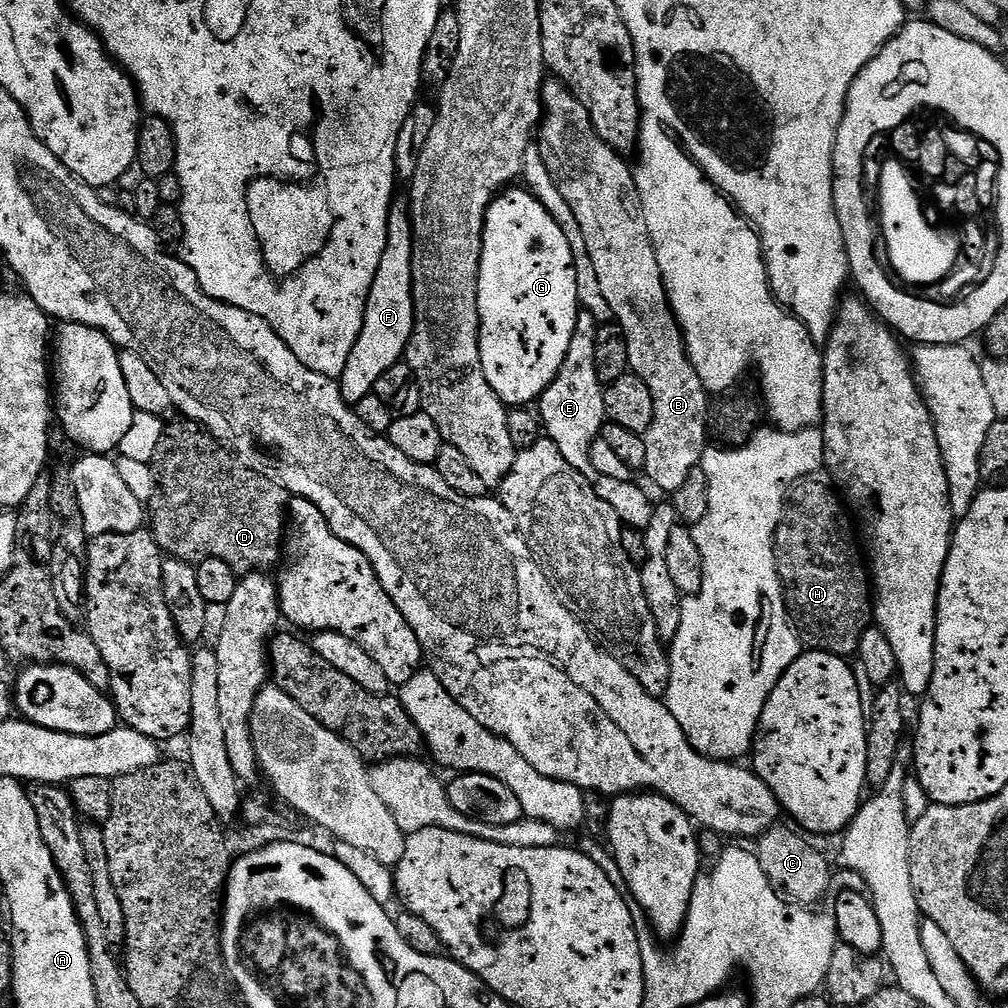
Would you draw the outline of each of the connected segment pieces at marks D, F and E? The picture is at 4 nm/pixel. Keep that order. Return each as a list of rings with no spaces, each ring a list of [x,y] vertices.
[[[176,418],[173,424],[171,422],[165,423],[164,433],[158,442],[158,450],[154,454],[152,464],[156,473],[156,493],[152,495],[150,501],[150,531],[152,537],[156,539],[156,544],[159,546],[161,553],[167,554],[173,560],[185,560],[187,564],[193,566],[210,558],[222,558],[222,562],[226,562],[237,574],[272,570],[275,564],[279,565],[281,563],[282,545],[286,535],[288,502],[290,499],[290,493],[282,485],[249,468],[239,456],[233,453],[231,447],[225,446],[221,441],[217,440],[207,428],[187,418]]]
[[[393,203],[388,212],[388,237],[386,250],[382,250],[382,262],[374,274],[370,294],[366,302],[366,314],[358,342],[350,350],[346,370],[338,378],[340,393],[349,406],[373,395],[378,378],[390,370],[390,366],[405,359],[410,334],[414,330],[414,298],[412,297],[412,217],[407,203]]]
[[[581,311],[576,317],[576,329],[570,338],[570,348],[566,350],[566,358],[547,390],[541,394],[538,401],[538,419],[546,433],[547,439],[558,446],[558,454],[570,462],[570,466],[614,510],[614,514],[620,520],[621,525],[630,528],[645,528],[652,517],[654,500],[651,500],[636,482],[619,480],[618,478],[606,478],[594,470],[594,466],[588,457],[588,446],[600,435],[601,428],[606,423],[604,415],[604,388],[600,383],[598,374],[594,370],[594,338],[598,323],[585,311]]]

